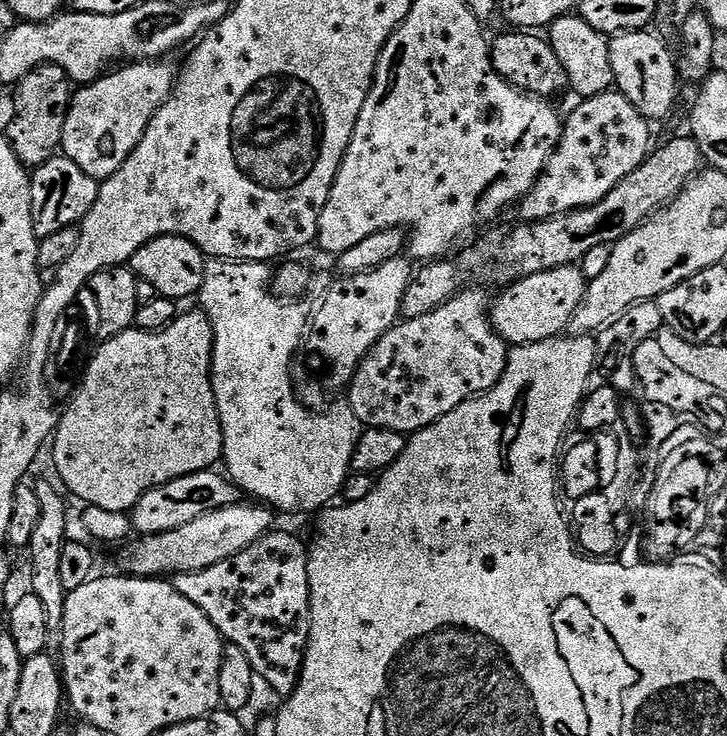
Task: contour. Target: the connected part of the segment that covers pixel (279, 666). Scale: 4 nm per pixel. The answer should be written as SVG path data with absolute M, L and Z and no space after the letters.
M273 530L254 542L254 546L234 554L234 558L226 558L226 562L175 577L174 586L183 596L190 598L190 602L194 602L194 606L198 606L198 610L210 618L210 622L214 622L227 643L238 646L246 653L250 666L261 681L265 680L280 698L287 698L300 681L312 629L309 571L310 552L307 547L304 549L303 542L288 532Z

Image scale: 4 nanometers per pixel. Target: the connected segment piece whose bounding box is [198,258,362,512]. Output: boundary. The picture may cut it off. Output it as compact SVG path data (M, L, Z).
M209 259L204 266L204 284L198 293L199 307L208 315L208 321L214 330L214 346L212 347L212 389L220 415L220 425L224 435L224 455L222 457L223 467L233 484L240 489L241 493L250 495L257 501L271 506L273 509L281 508L284 512L316 512L324 508L335 496L341 495L344 483L348 481L352 472L352 459L354 450L360 441L362 425L360 419L354 415L352 409L347 406L329 407L327 410L309 410L300 403L296 397L296 389L292 386L292 362L296 359L302 348L302 341L306 336L306 329L310 324L309 313L304 313L299 308L299 303L285 302L281 297L273 295L270 291L270 268L264 262L233 262L230 260Z

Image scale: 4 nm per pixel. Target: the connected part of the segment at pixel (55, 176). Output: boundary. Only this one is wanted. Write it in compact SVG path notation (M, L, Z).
M63 154L53 156L50 162L46 162L41 168L35 169L31 173L32 178L32 221L37 237L43 238L50 234L58 234L58 230L66 230L79 225L80 221L90 214L90 208L100 193L101 181L95 180L82 166L78 166L74 161L68 159Z

